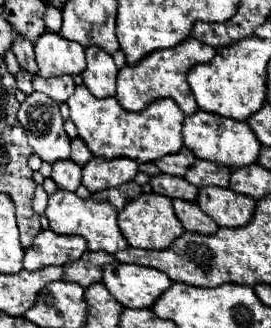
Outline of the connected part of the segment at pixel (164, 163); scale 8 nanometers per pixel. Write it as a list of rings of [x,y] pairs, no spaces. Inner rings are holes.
[[[185,146],[181,148],[181,152],[175,152],[171,156],[163,156],[159,160],[155,160],[155,166],[171,176],[183,176],[185,170],[195,162],[195,156],[191,150],[187,150]]]

